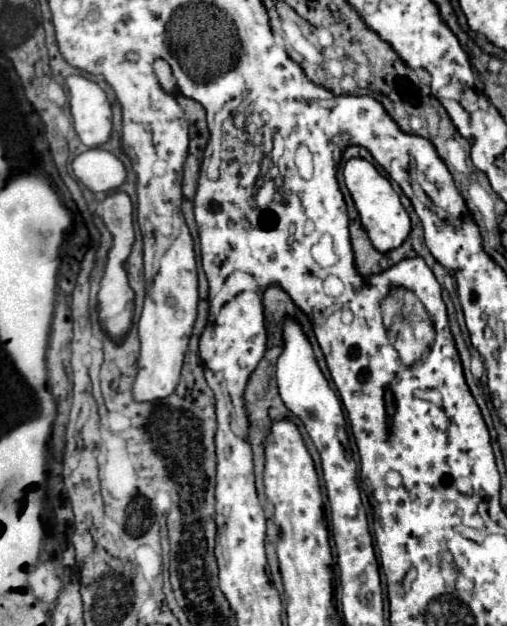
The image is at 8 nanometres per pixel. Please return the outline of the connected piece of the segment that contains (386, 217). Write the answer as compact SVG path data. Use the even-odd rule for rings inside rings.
M349 159L345 163L343 169L343 177L345 177L345 185L355 201L355 207L359 211L361 223L371 239L371 243L377 247L377 251L387 253L395 247L399 247L405 237L411 231L411 219L407 215L407 211L403 209L399 195L395 193L395 189L391 187L389 179L385 179L369 161L365 159Z

